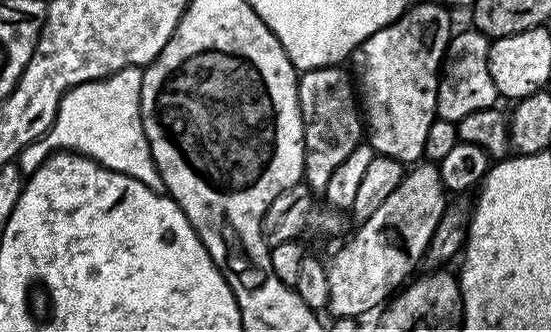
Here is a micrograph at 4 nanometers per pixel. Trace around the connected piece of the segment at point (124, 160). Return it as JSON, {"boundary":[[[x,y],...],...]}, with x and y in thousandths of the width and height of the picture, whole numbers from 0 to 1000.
{"boundary":[[[230,199],[191,235],[142,253],[113,289],[102,328],[94,383],[69,422],[47,434],[33,497],[45,527],[60,524],[91,467],[103,458],[154,464],[178,494],[229,530],[243,530],[265,566],[298,572],[298,545],[276,479],[272,434],[258,386],[254,292],[261,214],[250,199]]]}

